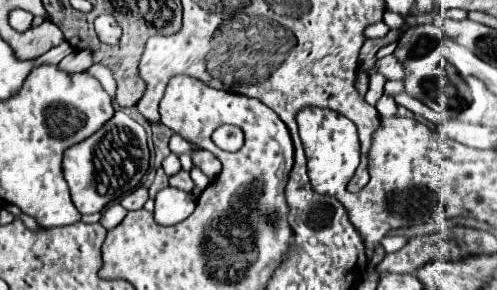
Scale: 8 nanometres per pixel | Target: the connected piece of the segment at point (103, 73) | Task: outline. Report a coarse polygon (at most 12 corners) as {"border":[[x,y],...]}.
{"border":[[92,64],[86,72],[98,78],[110,96],[116,92],[116,82],[110,68]]}

